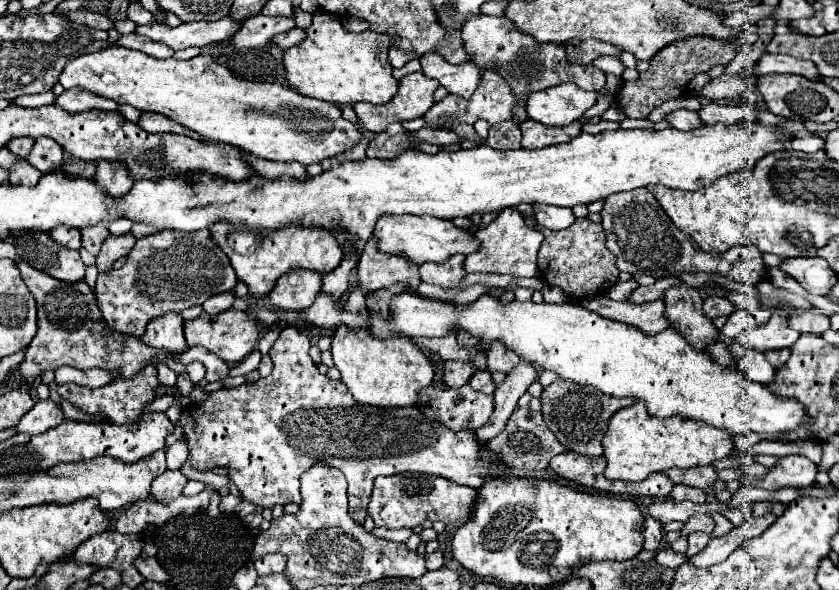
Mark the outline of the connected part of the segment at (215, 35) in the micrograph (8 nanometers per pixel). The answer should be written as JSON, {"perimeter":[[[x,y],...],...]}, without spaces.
{"perimeter":[[[225,16],[215,22],[185,22],[177,28],[169,28],[165,24],[145,24],[137,26],[137,34],[145,34],[151,40],[167,42],[173,50],[183,50],[189,46],[207,46],[215,42],[229,40],[237,30],[241,28],[241,20],[235,20],[231,16]]]}

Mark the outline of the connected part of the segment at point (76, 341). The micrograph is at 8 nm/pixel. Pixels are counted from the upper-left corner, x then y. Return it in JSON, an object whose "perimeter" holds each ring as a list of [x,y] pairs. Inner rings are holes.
{"perimeter":[[[23,260],[17,262],[17,266],[21,270],[25,284],[29,286],[31,294],[37,300],[37,316],[39,316],[39,330],[31,340],[31,344],[27,346],[25,360],[19,366],[27,382],[33,382],[37,376],[41,376],[43,370],[57,370],[59,366],[73,366],[79,370],[87,368],[119,370],[123,378],[129,378],[129,374],[137,374],[137,370],[143,370],[151,356],[161,354],[161,350],[145,346],[141,338],[109,330],[107,324],[103,322],[97,298],[85,282],[65,284],[61,280],[51,278],[45,272],[31,268]]]}

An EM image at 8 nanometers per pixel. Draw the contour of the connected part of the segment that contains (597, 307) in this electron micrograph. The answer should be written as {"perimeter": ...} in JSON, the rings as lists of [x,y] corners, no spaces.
{"perimeter":[[[599,296],[593,300],[585,300],[581,304],[583,308],[597,312],[603,318],[635,326],[645,334],[659,334],[661,330],[669,328],[669,322],[663,318],[663,310],[665,310],[663,302],[633,304],[633,302],[615,302],[607,296]]]}

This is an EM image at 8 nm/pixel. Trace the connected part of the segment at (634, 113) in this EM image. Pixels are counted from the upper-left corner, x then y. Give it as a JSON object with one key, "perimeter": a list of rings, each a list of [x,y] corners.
{"perimeter":[[[687,38],[685,42],[673,42],[651,60],[647,72],[643,72],[635,82],[625,82],[617,92],[617,102],[629,118],[647,118],[653,108],[661,106],[665,100],[677,98],[687,90],[687,84],[695,74],[709,72],[713,66],[727,66],[737,54],[735,44],[717,42],[715,38]]]}

